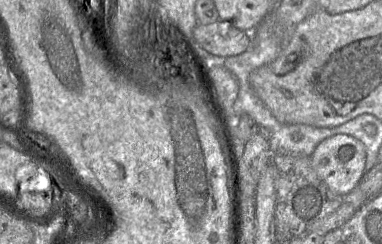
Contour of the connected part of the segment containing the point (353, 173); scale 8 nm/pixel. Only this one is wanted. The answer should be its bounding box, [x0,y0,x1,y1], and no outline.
[310,134,365,196]

